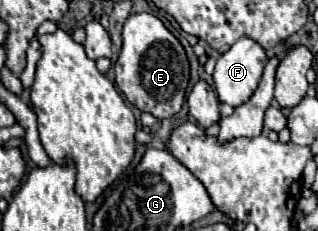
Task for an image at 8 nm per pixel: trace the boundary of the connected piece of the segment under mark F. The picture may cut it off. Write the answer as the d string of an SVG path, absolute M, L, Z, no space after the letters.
M239 39L227 53L217 59L213 87L221 103L231 107L243 105L259 85L267 55L253 39Z

